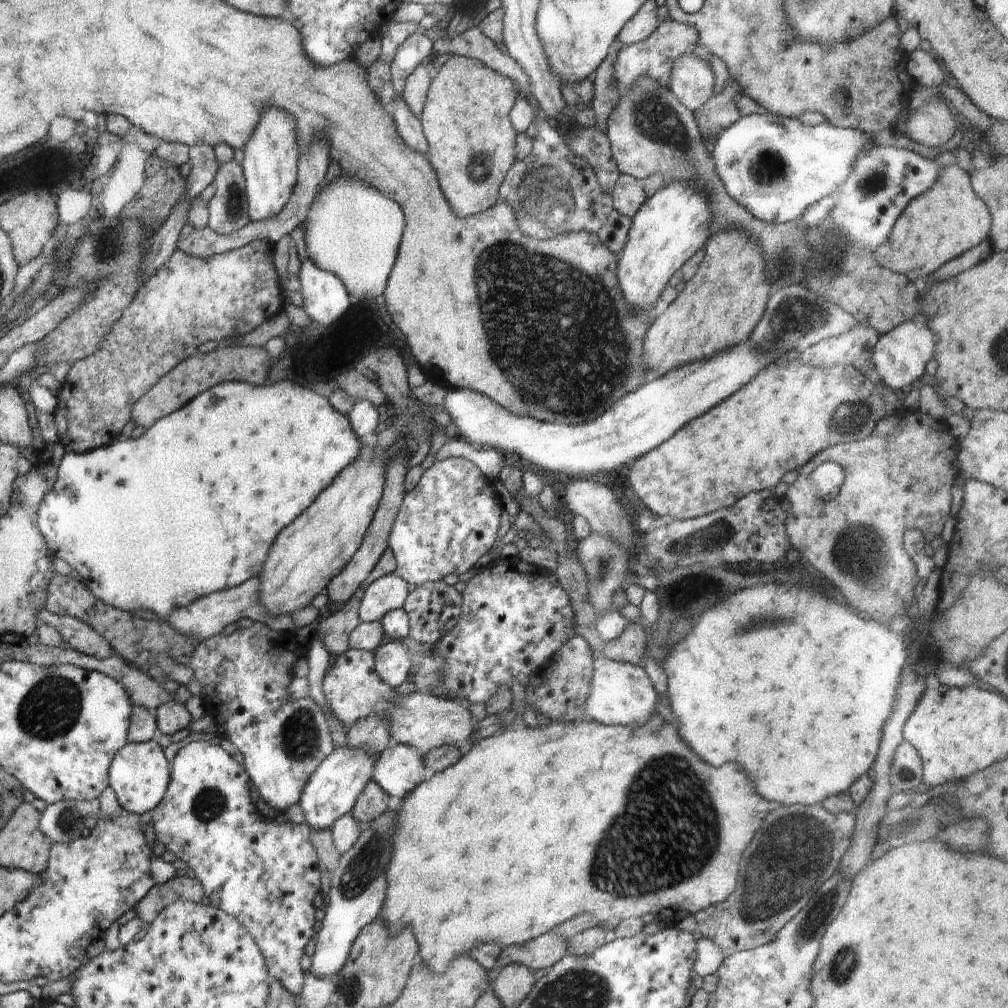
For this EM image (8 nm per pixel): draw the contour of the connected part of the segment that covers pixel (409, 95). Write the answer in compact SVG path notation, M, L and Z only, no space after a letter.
M434 54L428 55L407 78L404 90L401 92L409 109L418 117L426 102L427 90L436 70L435 64Z

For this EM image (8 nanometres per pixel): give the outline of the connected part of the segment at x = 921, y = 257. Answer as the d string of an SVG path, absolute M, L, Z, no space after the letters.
M957 164L941 168L934 188L913 198L892 227L888 240L874 250L877 264L895 273L905 274L911 281L940 268L944 262L974 248L989 236L991 214L973 188L970 175Z

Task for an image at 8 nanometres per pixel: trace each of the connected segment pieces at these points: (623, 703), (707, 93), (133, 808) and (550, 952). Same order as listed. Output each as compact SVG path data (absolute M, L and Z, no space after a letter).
M602 656L593 659L591 691L585 701L585 718L605 725L644 725L656 714L659 701L643 666L613 661Z
M699 51L678 57L671 68L669 89L689 110L697 111L713 95L712 66L698 54Z
M156 741L129 742L115 754L110 766L110 786L114 789L122 809L134 814L144 814L164 798L166 786L171 784L170 764L164 758L162 748Z
M548 932L531 941L519 945L506 945L502 947L496 961L496 967L514 963L527 966L530 970L551 968L568 952L568 940L558 933Z

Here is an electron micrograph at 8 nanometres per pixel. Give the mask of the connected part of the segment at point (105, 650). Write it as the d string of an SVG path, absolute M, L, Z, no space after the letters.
M43 610L39 613L41 624L47 624L58 629L61 640L68 642L71 648L80 651L82 654L107 659L112 656L113 646L88 623L80 619L54 614L52 611Z

